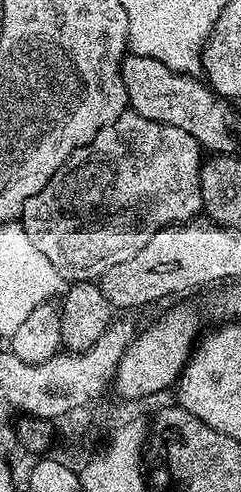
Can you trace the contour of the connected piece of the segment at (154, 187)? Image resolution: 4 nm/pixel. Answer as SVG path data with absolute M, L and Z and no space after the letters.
M132 112L120 114L111 124L103 127L83 148L71 152L71 156L61 165L59 172L55 172L55 176L51 176L51 180L47 180L45 187L35 196L31 196L31 200L25 202L25 207L21 209L19 215L21 227L27 232L27 236L31 236L31 244L35 244L35 248L39 248L39 252L43 252L43 256L47 256L47 260L51 260L51 264L55 264L57 271L70 283L100 279L101 274L107 272L107 268L111 268L115 264L123 264L123 260L131 260L131 256L135 256L135 252L139 252L139 248L143 248L143 244L147 244L147 240L151 240L151 236L155 236L155 232L168 226L176 226L196 219L202 213L202 161L203 148L197 143L195 136L183 132L183 128L147 120Z

